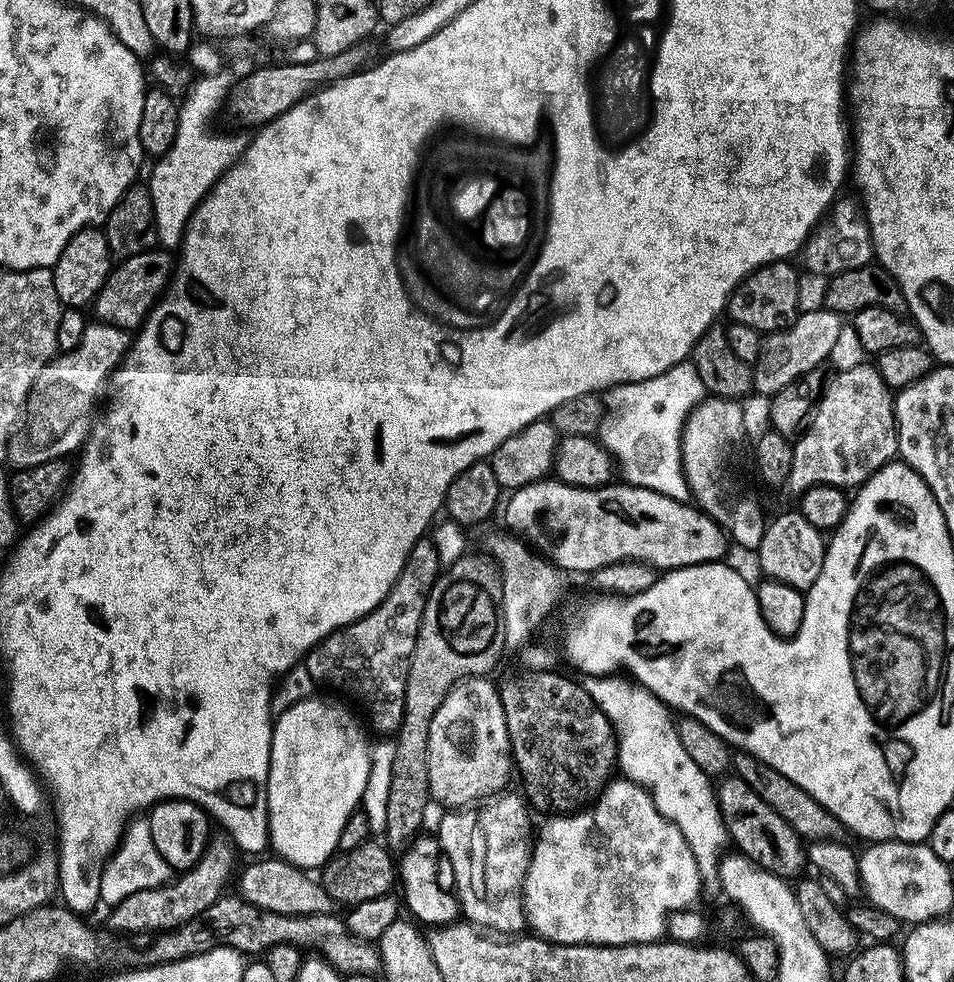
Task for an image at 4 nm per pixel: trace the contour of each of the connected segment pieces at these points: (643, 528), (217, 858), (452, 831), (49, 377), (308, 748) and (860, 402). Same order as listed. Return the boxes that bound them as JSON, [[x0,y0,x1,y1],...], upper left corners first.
[[502,478,730,574],[111,835,238,934],[438,791,534,934],[8,322,130,469],[268,699,372,870],[786,362,898,494]]

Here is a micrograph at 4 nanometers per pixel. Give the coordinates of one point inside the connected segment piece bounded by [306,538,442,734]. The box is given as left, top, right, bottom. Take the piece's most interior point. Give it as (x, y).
(366, 658)

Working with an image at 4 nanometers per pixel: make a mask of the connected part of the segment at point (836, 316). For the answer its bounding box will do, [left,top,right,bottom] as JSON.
[753,307,843,398]

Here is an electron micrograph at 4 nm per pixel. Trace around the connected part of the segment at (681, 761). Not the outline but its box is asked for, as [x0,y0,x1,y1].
[586,674,729,881]

